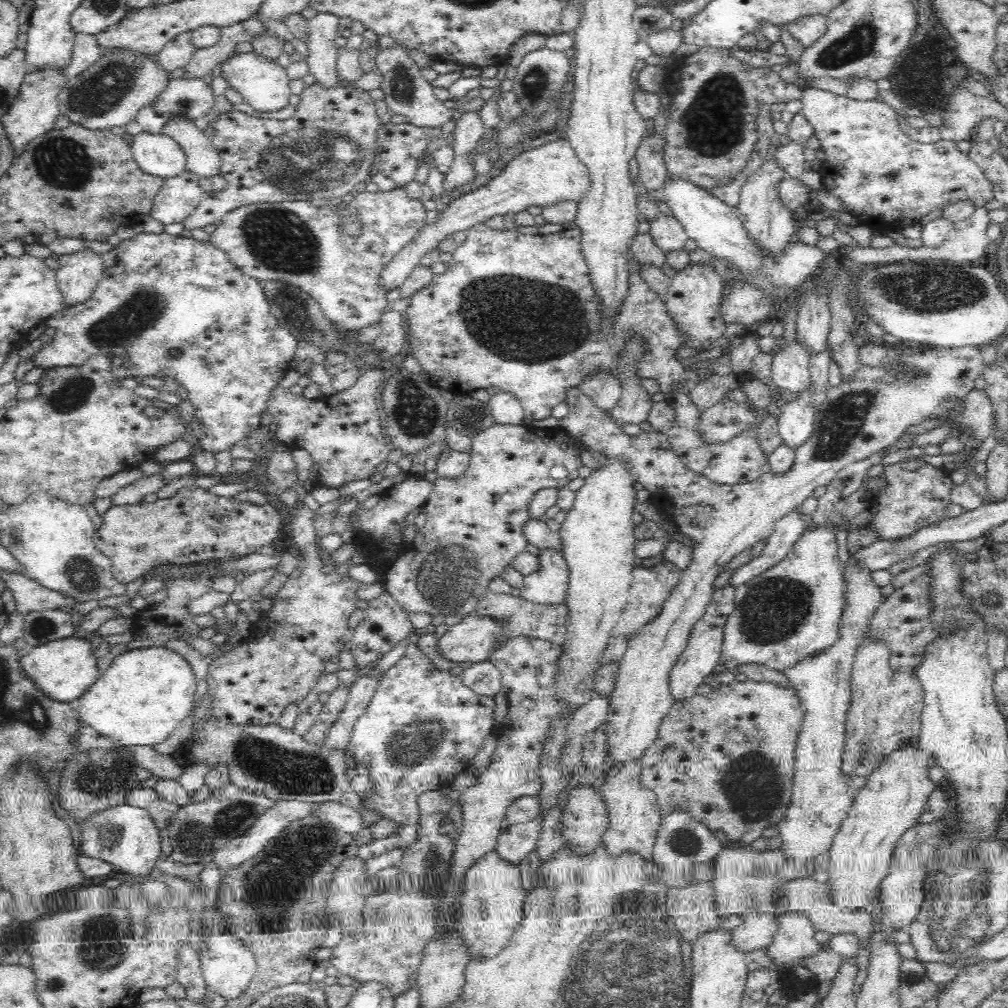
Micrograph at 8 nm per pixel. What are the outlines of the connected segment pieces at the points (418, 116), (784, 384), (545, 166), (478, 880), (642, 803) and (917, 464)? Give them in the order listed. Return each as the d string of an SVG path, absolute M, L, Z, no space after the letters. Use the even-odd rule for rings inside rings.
M396 44L384 49L379 48L379 53L375 58L376 71L383 76L379 86L384 94L384 102L392 114L404 116L406 122L413 126L440 128L446 120L452 117L453 109L448 109L442 101L434 97L430 75L422 71L414 60L408 55L408 50Z
M794 340L780 346L772 360L772 382L796 397L804 395L811 388L809 372L810 353L802 349Z
M557 139L555 142L548 142L523 151L487 184L475 191L453 197L445 210L438 214L436 220L432 224L426 224L420 236L412 244L400 250L398 256L390 262L390 266L384 268L380 279L388 290L402 286L406 278L410 277L410 272L414 270L414 267L420 264L424 254L438 247L439 242L451 232L468 231L472 226L488 222L494 216L504 216L510 212L516 214L528 210L530 206L544 208L544 206L552 206L560 202L574 202L578 205L578 202L590 190L592 190L592 179L590 179L587 166L580 162L567 139Z
M493 851L480 857L472 867L466 870L463 880L463 893L458 902L457 933L462 945L468 951L470 960L488 960L497 956L513 936L518 924L524 920L525 891L521 889L521 874L518 867L510 865Z
M632 762L624 768L612 766L606 772L604 783L599 786L609 819L608 831L603 837L603 844L606 853L612 858L632 853L642 858L644 863L652 865L654 864L653 847L663 819L660 817L655 794L639 786L640 771L639 762Z
M914 457L904 458L884 466L882 478L886 486L868 504L874 516L867 525L876 534L877 541L902 542L926 526L936 526L947 520L946 510L953 483L944 468L936 468Z

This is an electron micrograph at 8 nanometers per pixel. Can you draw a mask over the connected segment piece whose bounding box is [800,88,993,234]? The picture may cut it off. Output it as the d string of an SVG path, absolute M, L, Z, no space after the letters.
M816 88L804 90L800 99L803 104L801 112L814 127L816 138L824 150L825 160L818 166L823 188L842 202L848 218L861 222L871 231L884 234L886 230L896 232L914 226L922 216L960 200L975 208L986 206L992 200L992 183L969 153L959 150L956 141L941 138L934 143L922 143L906 136L908 133L900 126L900 115L894 111L890 101L846 98Z

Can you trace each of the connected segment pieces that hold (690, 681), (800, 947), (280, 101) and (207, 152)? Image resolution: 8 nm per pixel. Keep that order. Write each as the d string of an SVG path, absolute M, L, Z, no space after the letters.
M728 586L714 588L710 602L706 606L706 612L690 629L685 649L668 673L668 690L674 702L692 698L696 695L696 688L707 680L709 675L713 675L713 670L720 658L725 618L734 610L733 598L734 588Z
M784 914L778 921L774 939L766 948L766 958L780 970L792 960L804 960L804 956L812 957L820 951L821 946L814 940L816 930L809 920L798 914Z
M254 51L235 53L221 64L221 76L230 88L238 90L243 102L260 114L272 114L288 106L290 79L285 69L276 60L264 60Z
M174 118L164 129L163 133L177 142L184 151L186 162L185 171L200 178L212 178L220 174L222 161L215 146L204 132L198 130L192 120Z

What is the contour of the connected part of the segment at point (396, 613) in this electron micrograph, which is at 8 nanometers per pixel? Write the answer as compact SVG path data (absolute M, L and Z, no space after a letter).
M384 591L369 602L369 607L366 609L367 616L360 621L352 634L350 652L355 660L355 668L364 668L366 664L379 660L413 632L408 614L397 604L396 599L390 593Z

